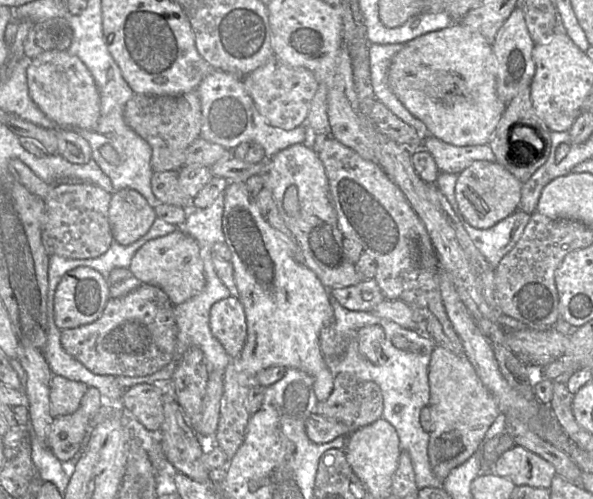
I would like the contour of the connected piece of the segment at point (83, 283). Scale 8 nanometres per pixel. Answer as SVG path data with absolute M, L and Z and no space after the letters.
M90 267L68 271L58 284L54 296L55 324L60 330L79 327L96 321L110 298L108 279Z

